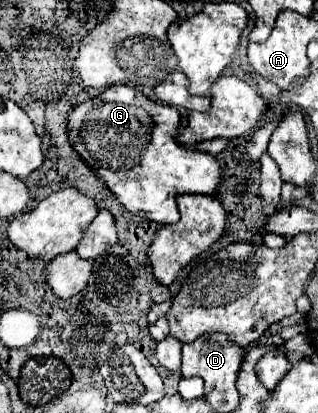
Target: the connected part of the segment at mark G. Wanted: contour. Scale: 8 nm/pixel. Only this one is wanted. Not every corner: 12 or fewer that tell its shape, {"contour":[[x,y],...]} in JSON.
{"contour":[[115,85],[73,109],[71,147],[133,215],[171,225],[223,169],[181,115]]}

